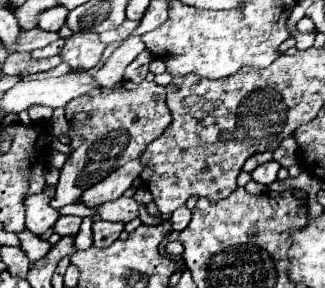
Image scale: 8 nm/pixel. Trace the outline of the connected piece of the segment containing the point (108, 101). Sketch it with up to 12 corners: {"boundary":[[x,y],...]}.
{"boundary":[[123,80],[65,106],[53,208],[139,158],[171,122],[165,88]]}

